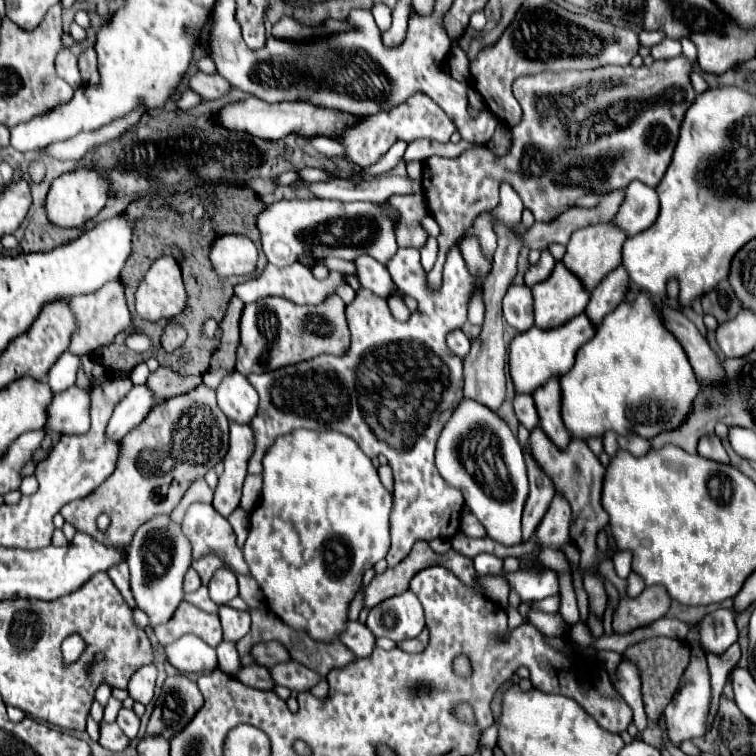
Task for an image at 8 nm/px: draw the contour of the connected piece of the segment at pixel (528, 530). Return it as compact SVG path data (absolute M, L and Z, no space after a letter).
M525 447L523 455L527 463L527 473L529 473L529 497L523 511L523 535L525 535L525 541L529 541L555 495L555 487L553 487L553 481L541 471L537 461L533 459L529 447Z

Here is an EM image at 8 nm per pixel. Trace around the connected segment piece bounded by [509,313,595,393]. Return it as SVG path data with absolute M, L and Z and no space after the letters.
M581 313L567 321L565 325L557 329L539 329L531 327L525 333L519 333L511 345L509 345L509 373L515 383L517 393L533 393L537 387L541 387L549 377L561 377L565 375L573 363L575 363L575 353L577 349L587 343L595 335L595 325L591 319Z

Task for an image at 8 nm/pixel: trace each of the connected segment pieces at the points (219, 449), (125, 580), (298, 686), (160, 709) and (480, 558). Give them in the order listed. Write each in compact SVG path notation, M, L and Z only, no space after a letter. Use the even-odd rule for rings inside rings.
M201 385L193 391L159 403L121 445L121 461L113 475L101 483L91 495L67 503L59 513L77 531L91 535L95 541L125 551L133 531L159 513L171 513L183 499L195 479L213 469L229 449L229 421L217 405L215 391ZM107 513L111 525L105 533L95 529L97 515Z
M123 561L123 563L117 563L115 567L111 567L109 571L107 571L107 575L111 577L111 581L115 583L115 587L121 591L121 595L125 597L125 601L127 601L127 605L131 607L131 609L135 609L135 599L133 599L133 593L131 593L131 589L129 589L129 569L127 569L127 563Z
M285 661L285 663L277 663L273 667L269 667L271 679L277 685L283 685L291 691L303 691L303 689L311 689L319 683L319 675L307 667L303 667L301 663L295 661Z
M183 675L167 677L161 695L155 701L155 709L147 727L147 737L161 735L171 741L187 727L187 723L201 707L203 697L193 681Z
M481 553L477 557L473 557L473 567L477 571L477 575L501 575L501 565L503 559L489 555L489 553Z

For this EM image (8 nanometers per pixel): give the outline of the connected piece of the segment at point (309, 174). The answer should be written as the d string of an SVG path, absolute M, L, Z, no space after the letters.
M309 167L301 169L299 173L305 181L331 181L331 179L337 179L337 177L329 177L329 173L325 173L321 169L309 169Z

